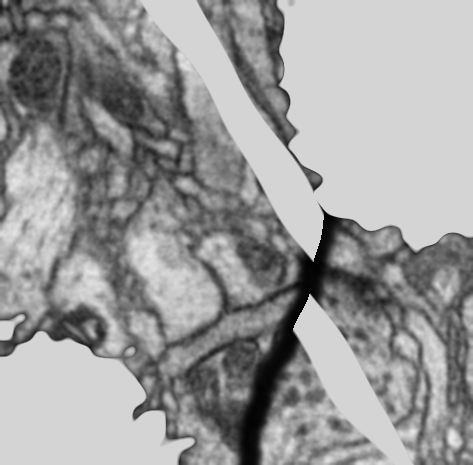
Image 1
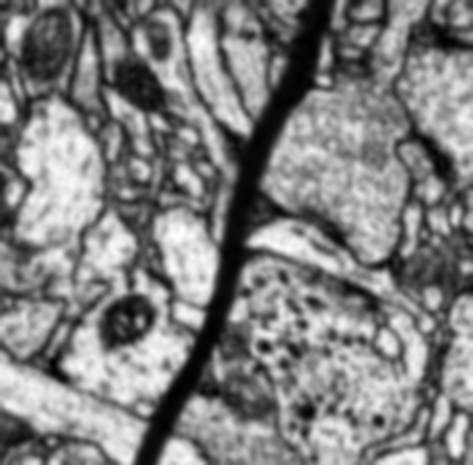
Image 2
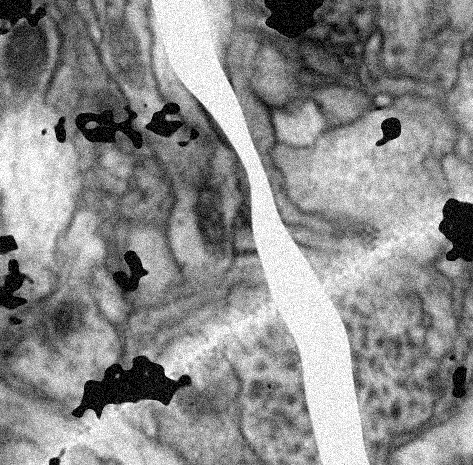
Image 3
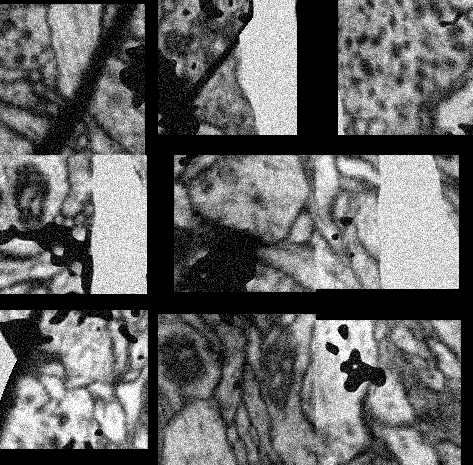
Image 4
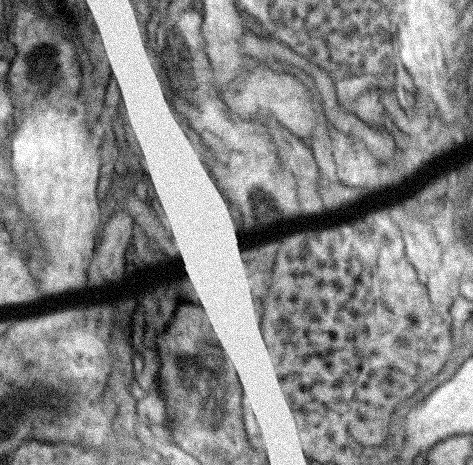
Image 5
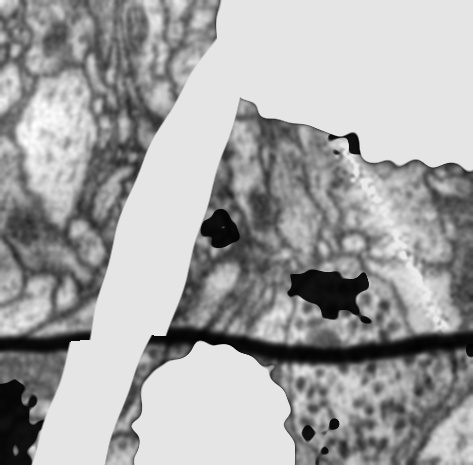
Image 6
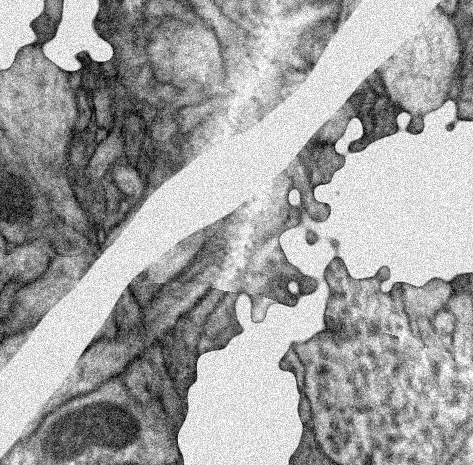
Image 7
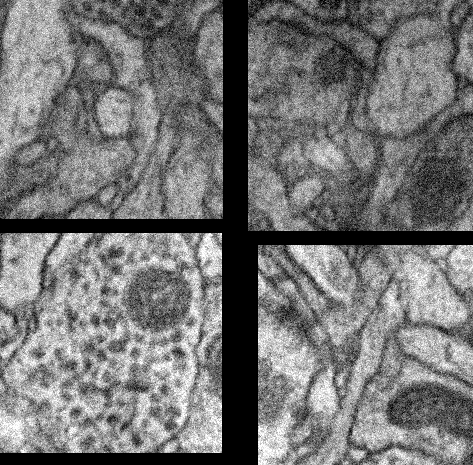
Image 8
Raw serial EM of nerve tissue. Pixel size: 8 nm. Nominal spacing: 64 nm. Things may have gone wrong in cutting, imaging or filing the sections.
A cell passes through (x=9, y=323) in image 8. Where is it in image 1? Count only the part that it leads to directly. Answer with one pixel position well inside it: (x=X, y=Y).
(x=449, y=281)

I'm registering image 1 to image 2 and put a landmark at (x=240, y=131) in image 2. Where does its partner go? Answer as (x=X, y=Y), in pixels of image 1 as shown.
(x=227, y=144)

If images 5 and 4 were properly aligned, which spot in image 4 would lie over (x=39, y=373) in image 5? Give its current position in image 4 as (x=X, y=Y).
(x=210, y=214)

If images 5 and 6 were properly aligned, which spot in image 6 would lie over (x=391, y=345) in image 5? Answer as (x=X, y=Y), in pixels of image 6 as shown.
(x=393, y=379)

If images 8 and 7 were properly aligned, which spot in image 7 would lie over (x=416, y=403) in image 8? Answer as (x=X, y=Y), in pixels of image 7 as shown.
(x=111, y=422)

